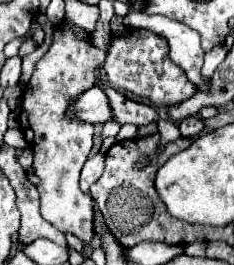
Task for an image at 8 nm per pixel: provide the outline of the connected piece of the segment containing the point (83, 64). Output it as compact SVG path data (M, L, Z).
M65 24L55 26L53 44L37 62L33 76L27 82L19 114L25 140L33 148L33 166L41 178L41 184L37 184L41 214L61 232L73 232L83 242L89 242L93 236L93 198L79 188L79 174L93 146L93 126L71 118L67 110L71 110L71 102L75 102L83 90L95 86L95 66L101 66L103 62L103 50L77 40Z

